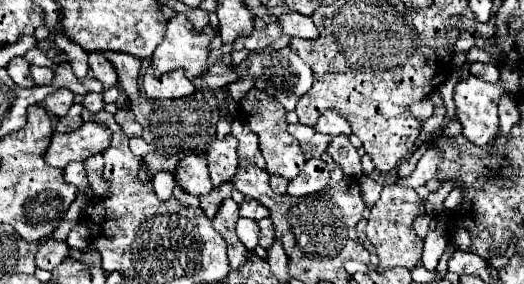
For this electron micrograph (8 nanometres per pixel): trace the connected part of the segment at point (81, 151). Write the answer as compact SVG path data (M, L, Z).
M84 122L78 130L54 134L44 160L54 168L66 168L68 162L82 162L92 154L102 154L112 142L112 130L100 122Z

